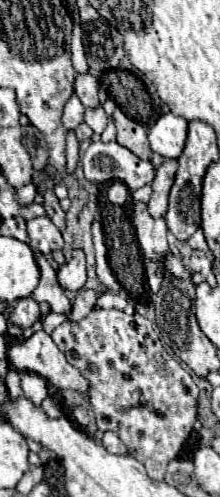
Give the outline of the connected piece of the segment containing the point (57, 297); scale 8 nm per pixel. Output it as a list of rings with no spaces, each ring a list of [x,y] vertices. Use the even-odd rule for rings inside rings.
[[[36,251],[36,259],[38,259],[38,265],[40,265],[40,271],[42,271],[42,279],[40,279],[38,287],[36,287],[36,291],[32,293],[32,299],[38,301],[38,303],[46,301],[54,313],[70,311],[70,301],[64,295],[62,287],[58,287],[56,271],[50,267],[50,263],[38,251]]]

